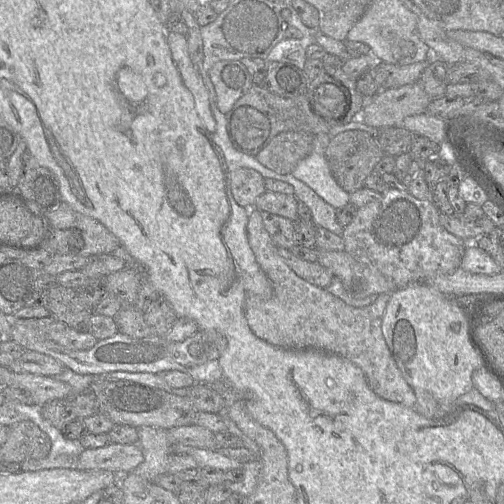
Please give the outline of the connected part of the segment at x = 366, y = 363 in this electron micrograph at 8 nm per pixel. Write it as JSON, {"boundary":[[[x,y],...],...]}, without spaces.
{"boundary":[[[260,211],[249,213],[247,235],[256,261],[273,287],[270,299],[262,300],[250,296],[245,303],[245,317],[258,338],[284,349],[318,349],[339,355],[363,371],[369,387],[380,398],[410,408],[427,419],[441,419],[461,405],[475,405],[486,412],[495,409],[495,404],[475,388],[458,397],[452,405],[440,405],[429,392],[413,389],[408,384],[382,333],[382,319],[391,293],[378,295],[375,302],[367,307],[350,306],[326,289],[296,275],[279,255],[278,247],[263,225]]]}

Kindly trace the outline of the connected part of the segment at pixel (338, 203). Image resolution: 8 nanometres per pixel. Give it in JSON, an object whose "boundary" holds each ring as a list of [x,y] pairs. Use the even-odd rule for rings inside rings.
{"boundary":[[[328,133],[314,136],[311,152],[300,160],[291,175],[311,188],[325,202],[340,209],[350,202],[350,194],[333,178],[325,150],[330,142]]]}

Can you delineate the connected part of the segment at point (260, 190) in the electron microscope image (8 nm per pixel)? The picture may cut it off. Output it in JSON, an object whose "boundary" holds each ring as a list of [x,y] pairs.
{"boundary":[[[241,168],[234,170],[229,173],[229,184],[231,188],[232,195],[236,203],[245,208],[247,213],[248,209],[254,210],[254,203],[256,199],[266,192],[265,188],[265,178],[253,169]]]}

